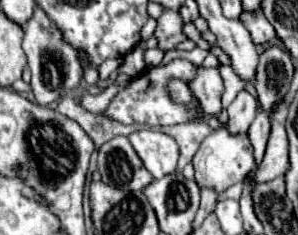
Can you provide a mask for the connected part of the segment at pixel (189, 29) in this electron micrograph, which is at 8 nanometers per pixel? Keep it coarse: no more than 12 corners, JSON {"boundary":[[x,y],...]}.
{"boundary":[[192,22],[184,24],[183,32],[199,48],[216,51],[216,47],[203,39]]}

